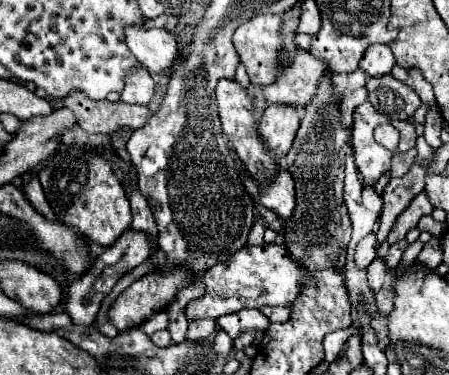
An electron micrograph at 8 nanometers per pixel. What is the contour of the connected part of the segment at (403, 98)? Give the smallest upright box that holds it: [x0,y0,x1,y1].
[366,73,420,119]

